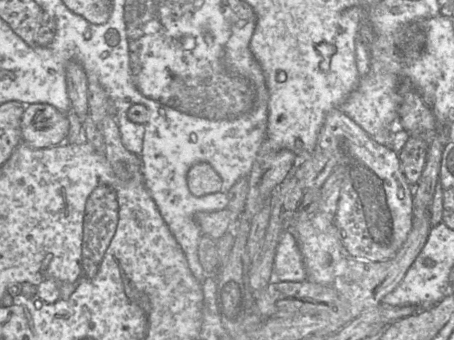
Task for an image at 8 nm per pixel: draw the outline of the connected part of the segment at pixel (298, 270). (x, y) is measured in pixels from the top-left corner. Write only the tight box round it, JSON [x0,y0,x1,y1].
[274,229,308,282]

